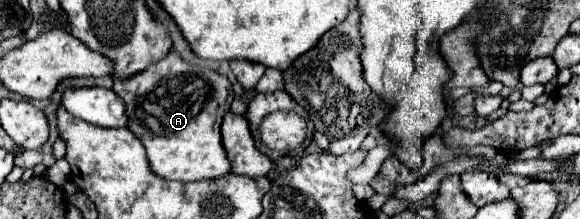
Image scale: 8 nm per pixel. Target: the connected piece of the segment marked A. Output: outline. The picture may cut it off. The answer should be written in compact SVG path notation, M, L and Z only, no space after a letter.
M170 50L166 58L158 60L158 64L150 64L146 72L138 72L138 76L130 76L126 80L114 80L112 90L124 100L126 114L128 114L128 128L134 134L142 134L140 140L146 148L150 168L154 174L168 178L168 180L210 180L220 178L230 172L230 160L226 160L226 152L222 148L222 132L220 132L220 118L224 118L228 110L228 92L232 92L230 80L210 68L196 66L184 60L176 50Z

